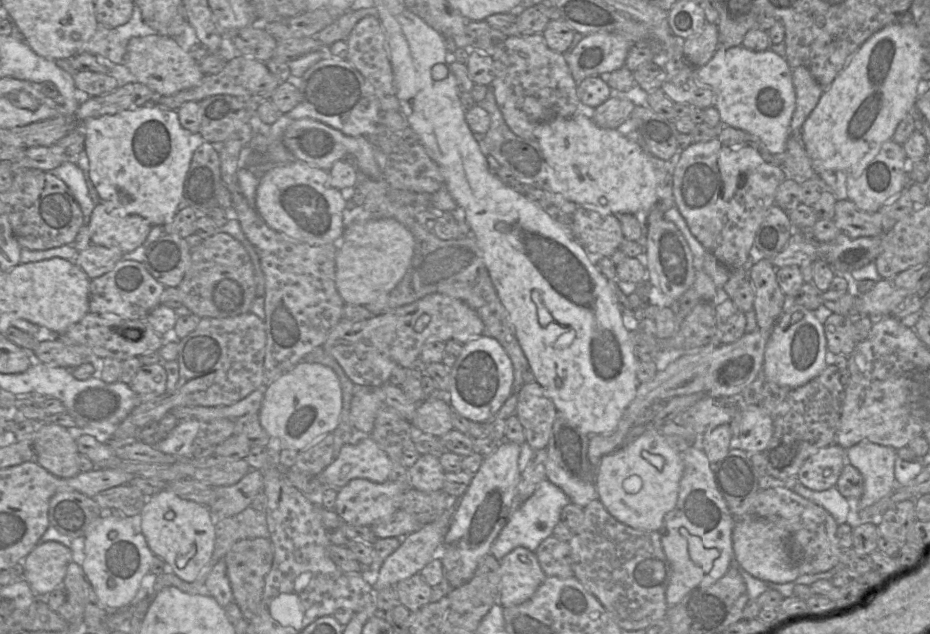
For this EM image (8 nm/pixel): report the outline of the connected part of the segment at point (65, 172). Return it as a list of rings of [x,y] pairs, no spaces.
[[[66,162],[49,172],[60,178],[68,186],[81,206],[84,223],[89,224],[95,203],[90,196],[81,168],[75,163]]]

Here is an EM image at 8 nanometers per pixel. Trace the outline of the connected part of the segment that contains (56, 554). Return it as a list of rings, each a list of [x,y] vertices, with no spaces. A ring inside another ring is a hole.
[[[57,541],[38,543],[24,559],[23,578],[36,597],[46,597],[64,583],[72,551]]]

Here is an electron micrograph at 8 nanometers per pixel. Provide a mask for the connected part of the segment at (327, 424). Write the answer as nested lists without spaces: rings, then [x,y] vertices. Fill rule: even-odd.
[[[301,361],[267,386],[259,411],[262,428],[277,438],[282,448],[298,452],[310,447],[338,425],[342,408],[342,389],[332,368],[321,363]]]

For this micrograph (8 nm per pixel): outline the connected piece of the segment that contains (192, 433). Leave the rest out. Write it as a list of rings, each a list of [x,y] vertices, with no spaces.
[[[181,419],[171,433],[153,447],[176,458],[192,458],[192,442],[200,432],[205,431],[205,423],[197,419]]]

